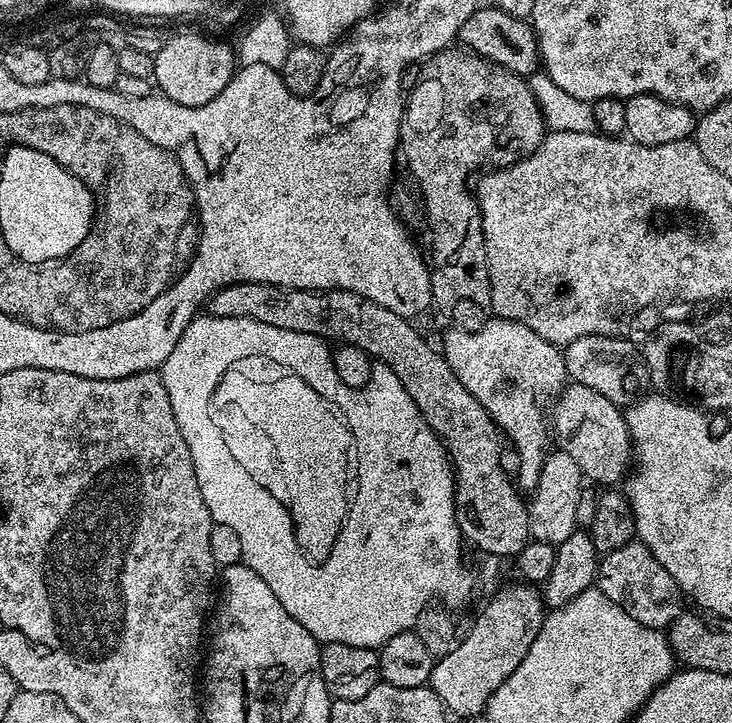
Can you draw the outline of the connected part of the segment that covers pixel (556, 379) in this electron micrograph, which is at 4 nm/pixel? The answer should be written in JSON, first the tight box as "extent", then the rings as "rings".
{"extent":[442,318,570,490],"rings":[[[489,318],[486,326],[473,332],[455,326],[447,330],[442,351],[450,370],[454,370],[458,382],[482,402],[486,414],[490,414],[500,427],[507,443],[516,447],[521,464],[516,472],[514,468],[514,479],[521,489],[532,490],[550,452],[546,405],[564,391],[570,380],[563,351],[546,338],[534,334],[530,326],[522,326],[522,322],[513,320]]]}

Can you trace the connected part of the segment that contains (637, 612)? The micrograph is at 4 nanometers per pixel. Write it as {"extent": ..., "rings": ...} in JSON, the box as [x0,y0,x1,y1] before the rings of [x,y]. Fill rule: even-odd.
{"extent":[595,538,682,629],"rings":[[[636,538],[629,544],[618,546],[618,550],[610,550],[599,557],[595,587],[618,602],[618,606],[622,606],[634,622],[642,622],[642,626],[647,628],[667,629],[682,611],[682,593],[678,582],[670,578],[670,570],[666,570],[666,566],[662,566],[662,562],[658,562],[658,558],[654,558],[647,546]]]}

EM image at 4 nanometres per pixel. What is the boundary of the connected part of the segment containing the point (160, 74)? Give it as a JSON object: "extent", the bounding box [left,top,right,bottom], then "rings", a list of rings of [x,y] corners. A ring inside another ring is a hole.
{"extent":[154,32,238,108],"rings":[[[188,32],[185,36],[169,35],[162,50],[158,50],[154,57],[155,87],[169,100],[191,108],[214,99],[238,71],[238,60],[233,49],[231,52],[220,38],[197,32]]]}

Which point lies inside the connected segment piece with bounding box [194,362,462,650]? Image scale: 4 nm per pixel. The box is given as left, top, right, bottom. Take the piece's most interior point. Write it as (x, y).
(401, 547)

